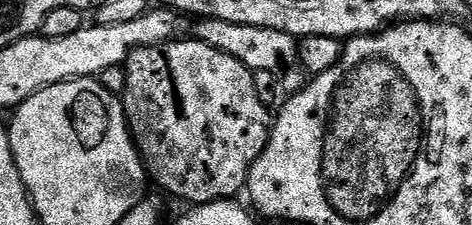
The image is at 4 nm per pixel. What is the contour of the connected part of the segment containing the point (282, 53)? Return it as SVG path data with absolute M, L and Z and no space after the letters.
M202 19L195 25L198 26L193 36L208 47L232 55L254 73L269 71L276 75L283 94L293 95L308 84L308 74L300 59L298 41L292 35L284 31L272 31L272 27L244 27L244 23L224 23L220 19Z

